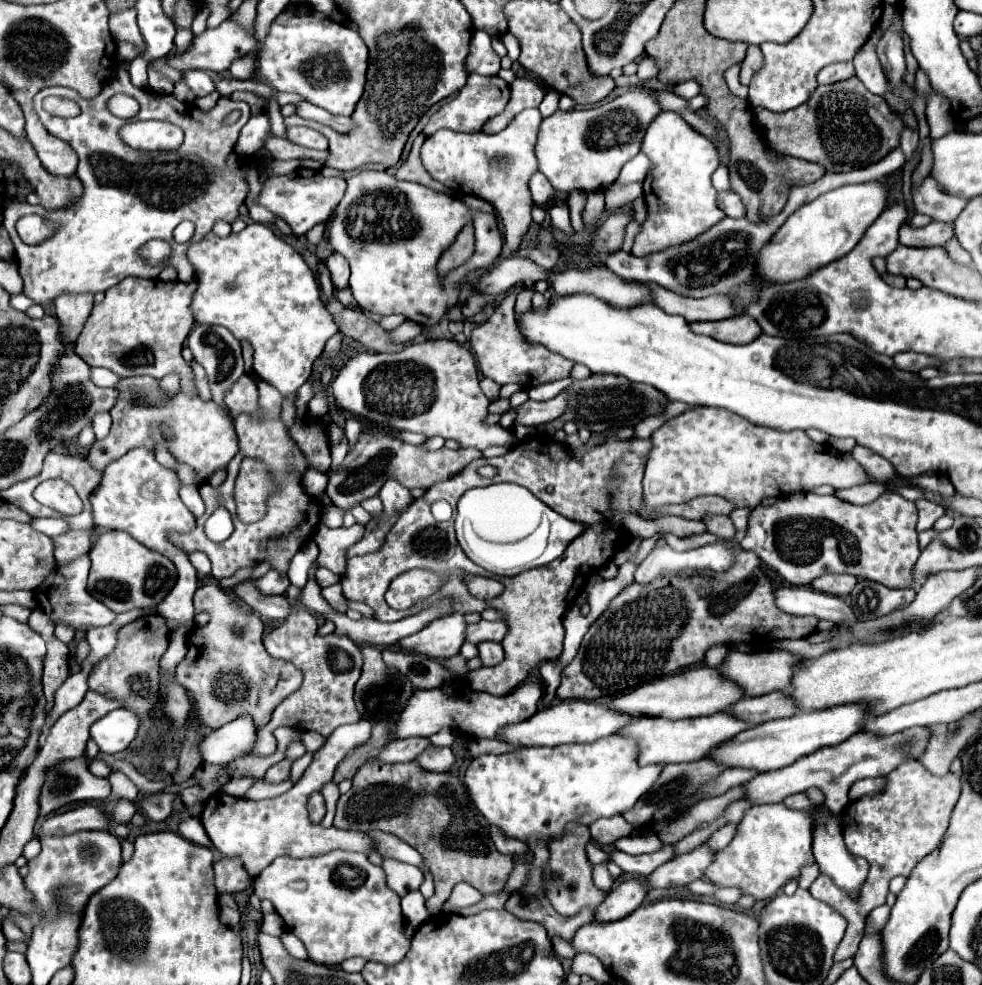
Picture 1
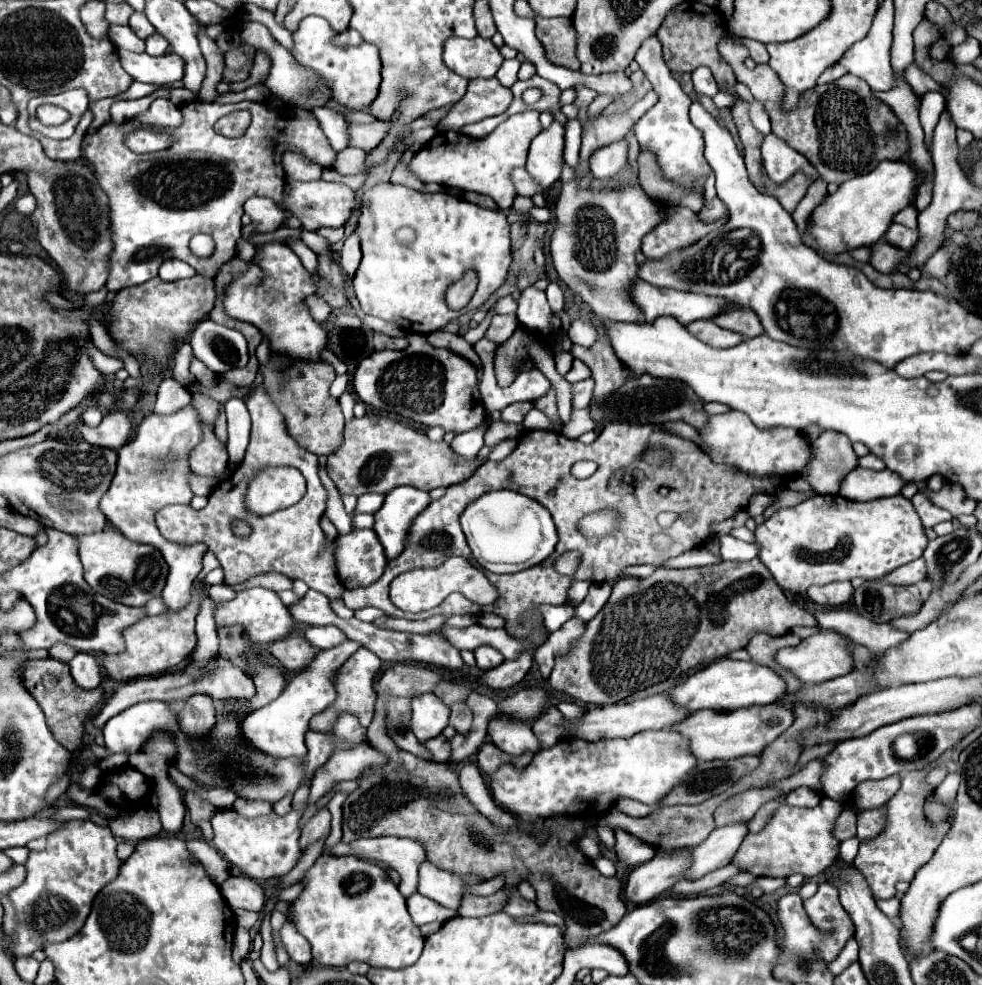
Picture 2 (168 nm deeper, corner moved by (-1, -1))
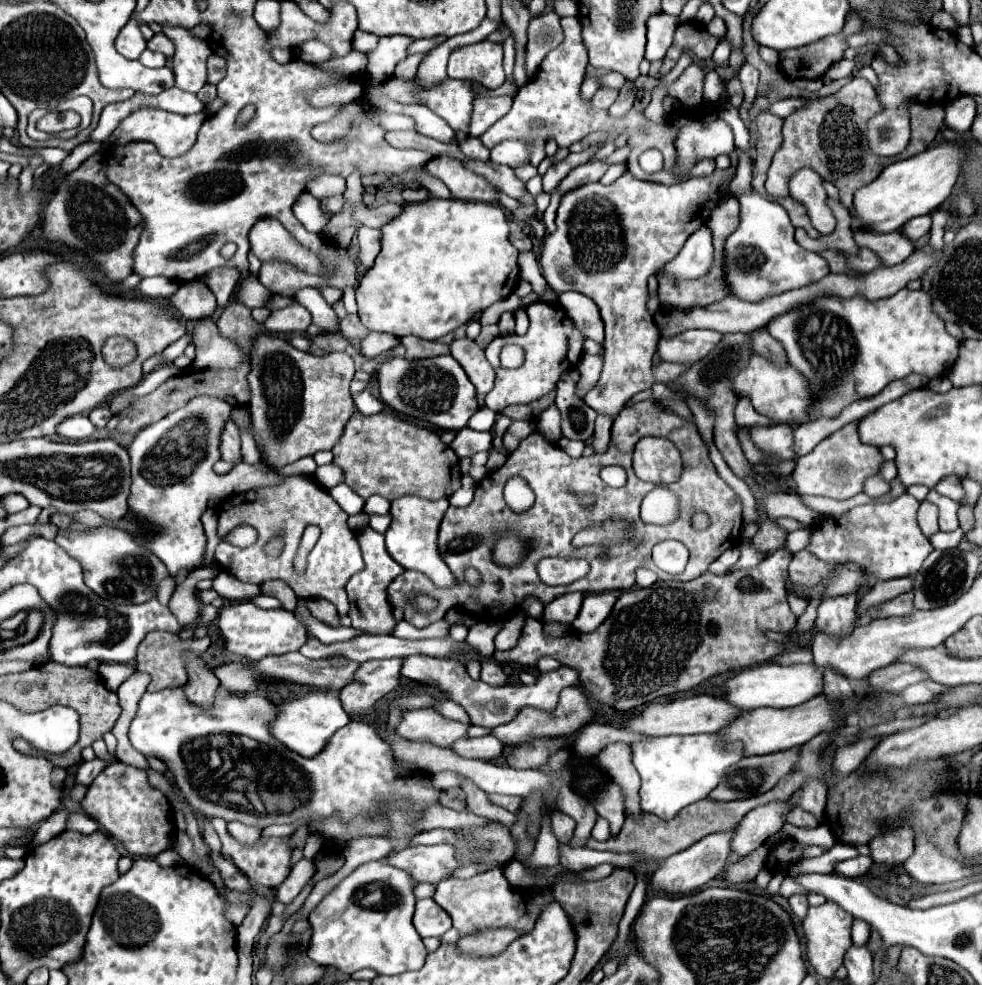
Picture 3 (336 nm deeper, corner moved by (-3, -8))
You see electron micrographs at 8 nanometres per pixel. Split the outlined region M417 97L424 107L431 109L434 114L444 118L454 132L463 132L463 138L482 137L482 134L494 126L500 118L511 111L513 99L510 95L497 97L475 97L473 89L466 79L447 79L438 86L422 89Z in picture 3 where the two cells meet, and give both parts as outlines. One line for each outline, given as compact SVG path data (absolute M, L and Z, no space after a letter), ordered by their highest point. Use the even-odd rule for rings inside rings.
M447 79L438 86L422 89L417 97L424 107L444 118L454 132L463 132L468 138L475 96L466 79Z
M510 95L497 97L475 97L473 102L468 137L482 137L500 118L511 111L513 99Z

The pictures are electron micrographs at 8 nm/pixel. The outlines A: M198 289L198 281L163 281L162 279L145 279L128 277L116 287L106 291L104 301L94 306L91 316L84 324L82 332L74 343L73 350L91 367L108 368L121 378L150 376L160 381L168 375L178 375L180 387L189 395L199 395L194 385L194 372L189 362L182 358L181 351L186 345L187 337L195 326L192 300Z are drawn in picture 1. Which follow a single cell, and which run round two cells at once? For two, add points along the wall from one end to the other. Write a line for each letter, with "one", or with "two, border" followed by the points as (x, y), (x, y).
A: one

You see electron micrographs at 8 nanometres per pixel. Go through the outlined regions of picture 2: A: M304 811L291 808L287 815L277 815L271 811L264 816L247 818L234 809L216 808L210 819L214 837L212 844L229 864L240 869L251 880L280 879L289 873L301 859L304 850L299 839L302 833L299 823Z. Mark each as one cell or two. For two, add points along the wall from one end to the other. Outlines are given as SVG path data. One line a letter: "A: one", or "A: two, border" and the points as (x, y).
A: one

